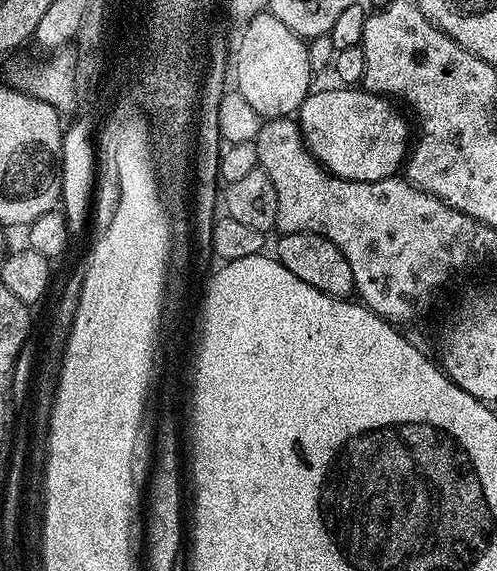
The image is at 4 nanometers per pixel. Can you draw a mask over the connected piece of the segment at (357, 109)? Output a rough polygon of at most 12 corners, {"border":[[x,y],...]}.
{"border":[[311,91],[298,129],[334,176],[398,176],[408,140],[383,97]]}

